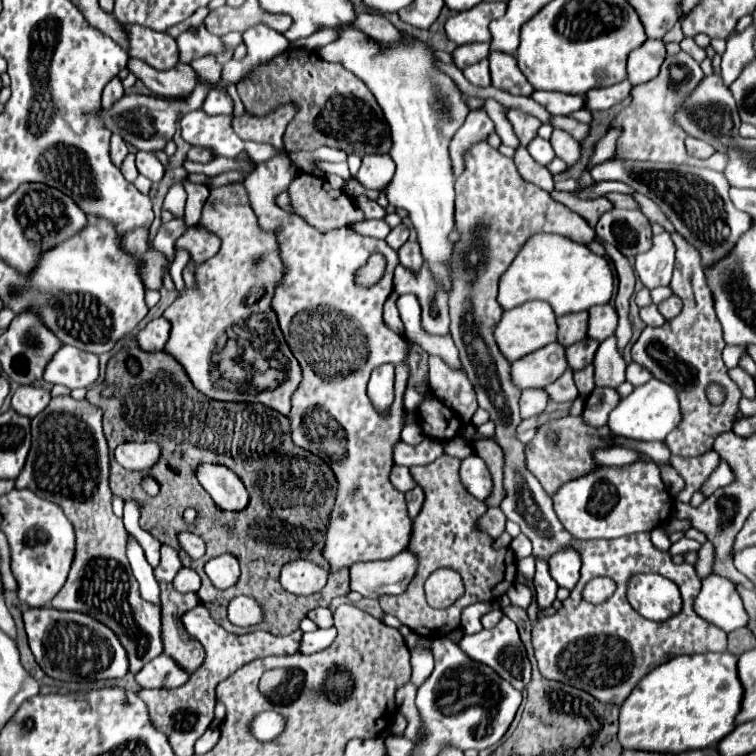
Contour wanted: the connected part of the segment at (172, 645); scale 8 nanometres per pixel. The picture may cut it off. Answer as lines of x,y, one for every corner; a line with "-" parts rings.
160,582
160,590
164,652
172,656
180,666
188,668
188,672
194,672
204,662
204,648
186,632
182,616
188,610
196,608
200,604
200,598
198,594
182,594
168,582

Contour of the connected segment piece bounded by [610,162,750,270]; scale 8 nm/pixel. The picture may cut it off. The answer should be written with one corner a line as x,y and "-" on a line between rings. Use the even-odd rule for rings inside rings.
610,162
610,170
614,172
614,178
610,178
610,180
620,180
620,182
630,184
636,192
648,196
652,202
656,202
660,206
660,210
672,222
674,230
700,252
704,270
708,270
718,260
726,258
732,252
732,248
736,246
738,238
750,228
750,216
746,212
740,212
734,208
734,204
730,202
730,196
728,196
728,190
730,190
728,182
724,180
724,176
720,172
714,172
708,168
692,168
692,166
676,166
676,164
640,164
640,162
636,162
636,164

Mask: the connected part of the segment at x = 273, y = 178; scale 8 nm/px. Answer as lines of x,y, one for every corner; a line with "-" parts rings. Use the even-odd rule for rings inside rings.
278,156
258,164
244,180
244,186
260,226
278,232
286,276
280,288
276,288
272,308
278,314
284,338
304,374
300,388
292,396
292,440
296,446
328,458
330,468
336,472
338,494
326,532
324,558
330,562
332,570
340,570
354,562
392,558
396,552
406,550
410,542
406,500
390,482
390,470
394,466
392,452
400,442
400,432
404,428
402,398
410,374
406,366
408,344
402,334
384,324
382,304
392,292
392,276
398,258
402,266
418,274
422,256
418,242
412,240
408,240
396,256
384,240
362,236
352,228
336,228
328,234
320,234
304,218
280,210
274,198
288,188
296,174
298,168
290,158
-
374,252
384,254
388,260
384,280
372,288
352,288
356,268
366,264
-
382,364
394,364
396,370
396,402
388,416
378,414
366,396
370,374
-
330,416
340,428
332,428

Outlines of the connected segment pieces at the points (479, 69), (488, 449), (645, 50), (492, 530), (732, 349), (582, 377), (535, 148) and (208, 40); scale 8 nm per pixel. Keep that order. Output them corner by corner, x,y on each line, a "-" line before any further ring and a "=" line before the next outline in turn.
482,60
480,64
474,64
474,66
468,66
462,70
466,80
474,86
490,86
490,70
488,70
488,60
=
480,440
480,442
476,442
474,450
486,462
486,466
492,474
492,480
494,480
494,490
492,490
492,496
488,498
488,506
498,506
506,498
506,490
504,490
504,450
494,440
=
646,40
628,56
628,80
634,86
652,80
658,74
664,58
666,44
662,40
=
488,508
486,516
480,518
480,526
492,536
492,538
500,538
500,534
506,528
508,518
504,516
504,512
500,508
=
726,346
724,348
724,364
728,368
736,368
740,364
740,358
744,352
746,352
746,346
=
588,364
586,368
576,370
576,372
574,372
574,384
576,384
576,388
578,388
578,392
580,392
582,396
590,394
590,392
596,388
596,384
594,384
594,366
=
536,136
536,140
532,140
528,146
526,146
526,150
530,152
530,156
538,162
538,164
542,164
542,166
546,166
556,154
552,152
552,146
548,144
548,140
542,140
540,136
=
200,26
198,32
182,32
176,38
176,44
178,44
178,54
182,64
190,64
192,60
202,58
206,54
216,54
220,64
226,64
232,58
232,52
224,54
220,38
208,34
204,26

